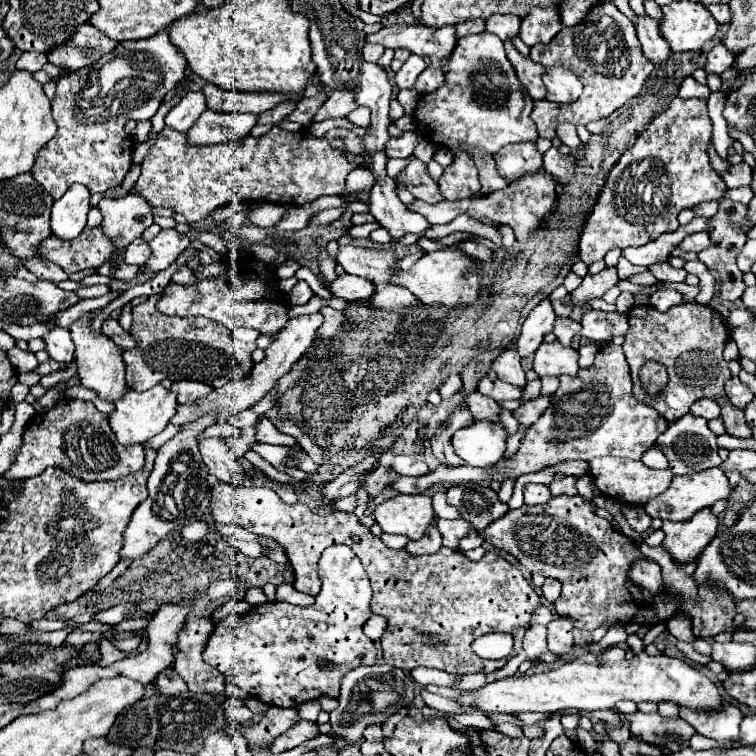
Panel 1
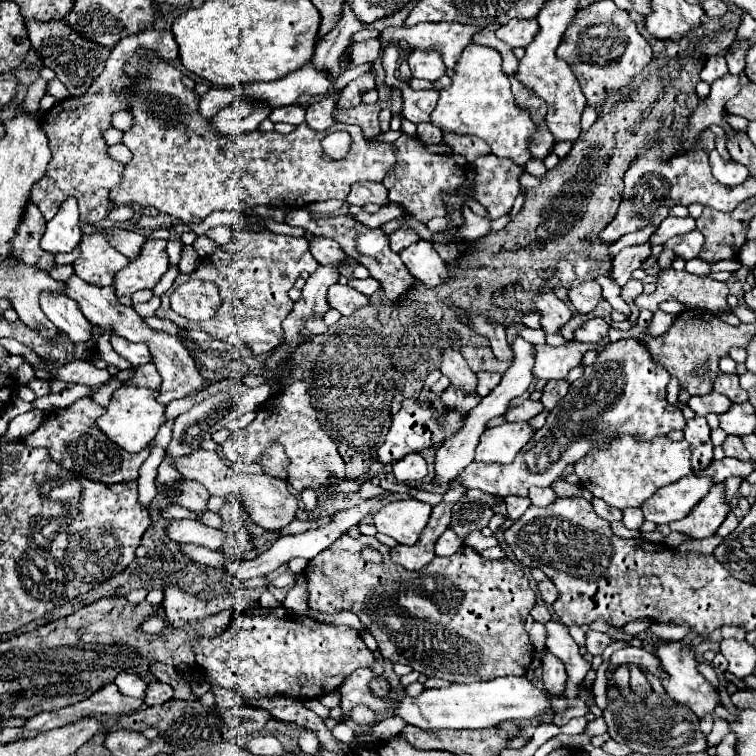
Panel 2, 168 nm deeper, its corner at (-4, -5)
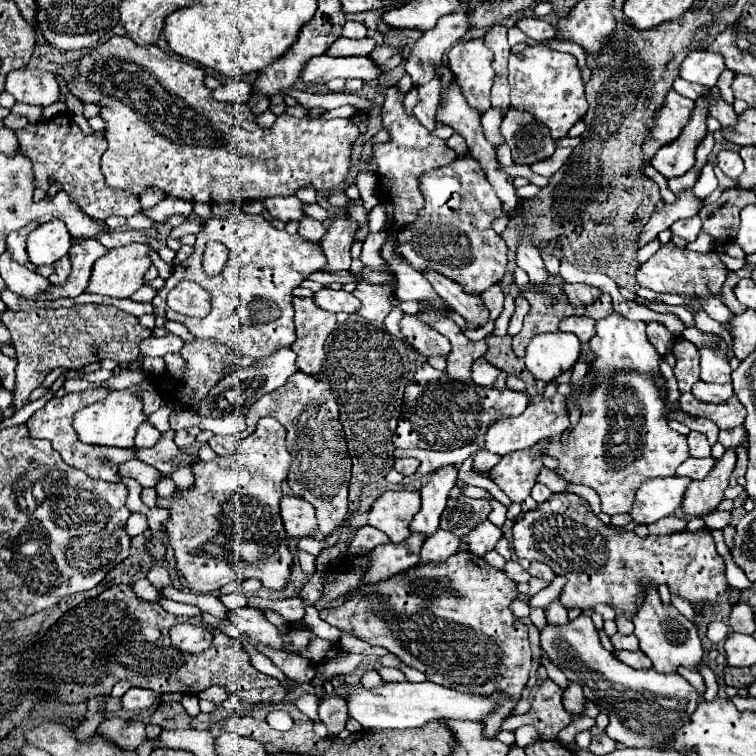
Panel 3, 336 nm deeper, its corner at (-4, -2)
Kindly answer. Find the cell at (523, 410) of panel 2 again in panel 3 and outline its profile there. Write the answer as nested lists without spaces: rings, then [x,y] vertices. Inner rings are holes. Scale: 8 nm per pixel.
[[[446,376],[426,386],[412,384],[404,390],[402,416],[392,438],[394,448],[454,450],[484,436],[488,424],[502,416],[518,416],[530,404],[528,394],[496,388],[478,388],[474,382],[454,382]]]

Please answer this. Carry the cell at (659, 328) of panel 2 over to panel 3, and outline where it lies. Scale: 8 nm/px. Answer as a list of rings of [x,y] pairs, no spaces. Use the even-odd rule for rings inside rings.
[[[650,322],[646,327],[646,333],[650,342],[658,348],[658,352],[662,352],[662,356],[668,354],[672,350],[672,344],[676,342],[676,338],[660,322]]]

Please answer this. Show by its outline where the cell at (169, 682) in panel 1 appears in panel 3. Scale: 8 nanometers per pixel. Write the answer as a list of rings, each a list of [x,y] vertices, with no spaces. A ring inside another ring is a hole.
[[[130,688],[122,696],[122,704],[124,704],[126,710],[144,710],[144,708],[150,708],[150,706],[158,704],[160,698],[162,698],[160,692],[144,690],[144,688]]]

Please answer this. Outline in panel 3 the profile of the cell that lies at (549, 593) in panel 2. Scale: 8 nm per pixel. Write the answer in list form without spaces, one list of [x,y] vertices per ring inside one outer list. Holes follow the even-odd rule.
[[[532,562],[532,566],[528,568],[528,572],[530,572],[532,576],[544,580],[544,582],[552,582],[552,580],[556,578],[556,574],[554,574],[546,564],[542,564],[542,562]]]

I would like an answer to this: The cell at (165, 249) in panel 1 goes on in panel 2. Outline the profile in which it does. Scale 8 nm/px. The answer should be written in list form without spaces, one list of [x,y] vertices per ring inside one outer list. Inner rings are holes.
[[[148,239],[146,247],[142,247],[142,255],[130,259],[130,263],[114,275],[112,287],[118,297],[132,295],[138,289],[152,289],[160,281],[168,269],[166,243],[166,239]]]

